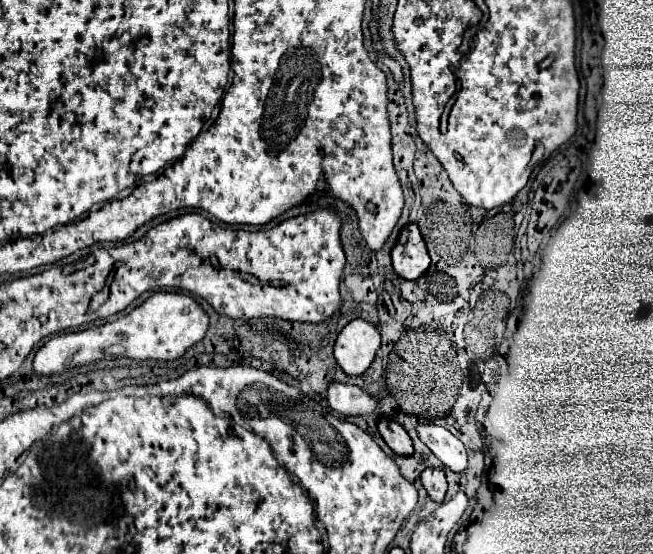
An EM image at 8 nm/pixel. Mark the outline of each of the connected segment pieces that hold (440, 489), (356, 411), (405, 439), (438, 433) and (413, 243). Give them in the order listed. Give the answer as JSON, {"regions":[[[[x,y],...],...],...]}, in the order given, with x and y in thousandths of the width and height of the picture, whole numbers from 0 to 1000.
{"regions":[[[[652,845],[652,848],[646,852],[646,874],[649,874],[655,895],[658,895],[665,906],[677,906],[677,903],[680,903],[686,870],[683,870],[683,856],[680,856],[677,848]]],[[[505,693],[502,697],[502,729],[524,751],[554,751],[573,747],[582,718],[539,693]]],[[[582,755],[579,780],[588,791],[588,798],[603,812],[603,819],[609,819],[609,823],[631,823],[634,819],[634,805],[631,805],[625,780],[613,765],[606,765],[603,758]]],[[[649,765],[649,769],[640,769],[640,787],[683,845],[695,852],[711,852],[717,845],[714,805],[689,776],[677,769]]],[[[625,404],[600,448],[603,491],[619,505],[640,505],[658,484],[658,462],[637,404]]]]}

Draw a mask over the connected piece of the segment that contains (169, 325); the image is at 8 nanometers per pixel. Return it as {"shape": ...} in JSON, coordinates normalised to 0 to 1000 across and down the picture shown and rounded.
{"shape":[[[236,527],[199,567],[165,581],[159,588],[141,588],[126,599],[95,603],[74,614],[52,643],[55,679],[83,679],[104,671],[116,661],[135,661],[153,650],[202,646],[202,650],[270,650],[291,625],[306,617],[319,592],[315,563],[288,531],[273,527]]]}

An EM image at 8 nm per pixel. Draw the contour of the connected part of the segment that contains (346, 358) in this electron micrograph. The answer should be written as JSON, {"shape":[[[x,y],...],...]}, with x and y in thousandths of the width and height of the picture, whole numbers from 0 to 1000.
{"shape":[[[560,578],[533,581],[511,617],[511,646],[533,679],[554,679],[582,628],[582,599]]]}

